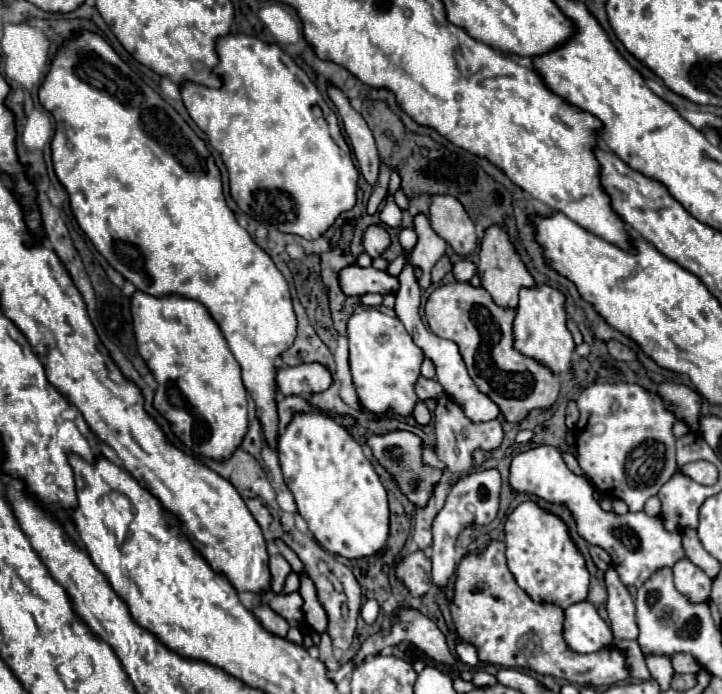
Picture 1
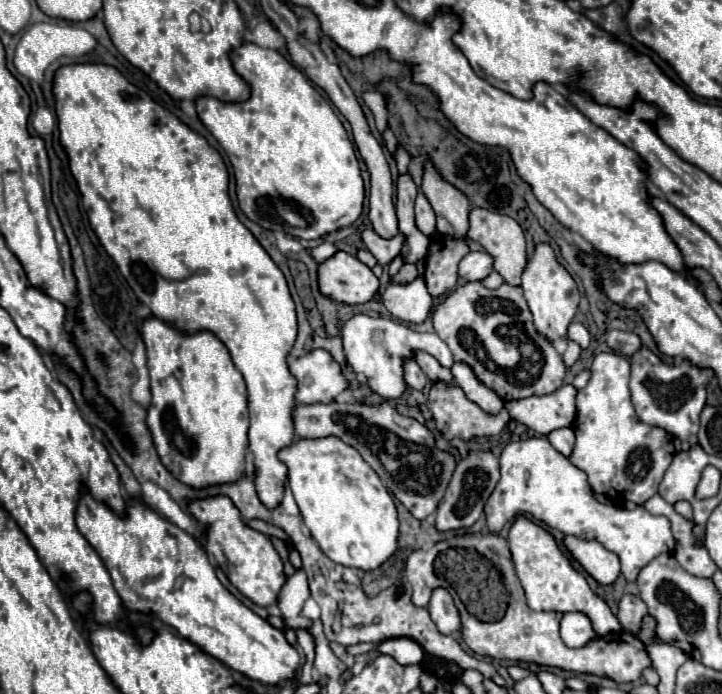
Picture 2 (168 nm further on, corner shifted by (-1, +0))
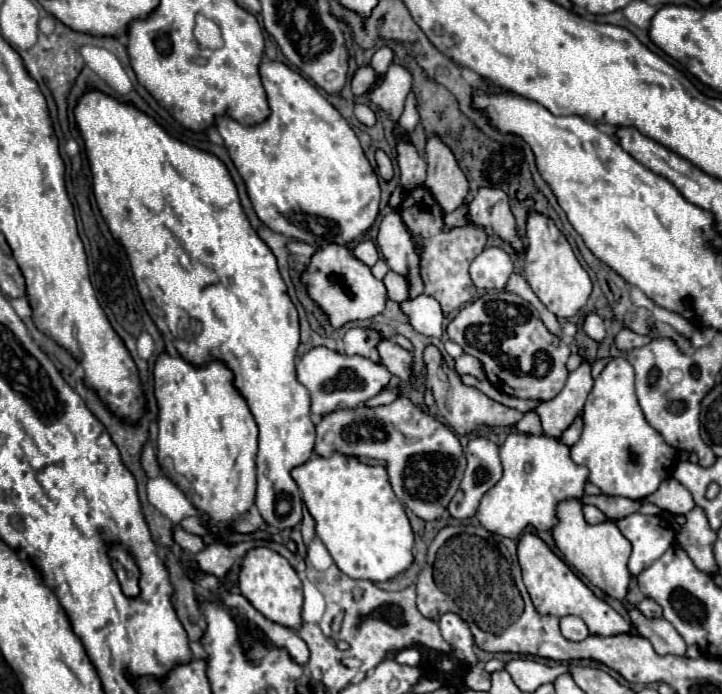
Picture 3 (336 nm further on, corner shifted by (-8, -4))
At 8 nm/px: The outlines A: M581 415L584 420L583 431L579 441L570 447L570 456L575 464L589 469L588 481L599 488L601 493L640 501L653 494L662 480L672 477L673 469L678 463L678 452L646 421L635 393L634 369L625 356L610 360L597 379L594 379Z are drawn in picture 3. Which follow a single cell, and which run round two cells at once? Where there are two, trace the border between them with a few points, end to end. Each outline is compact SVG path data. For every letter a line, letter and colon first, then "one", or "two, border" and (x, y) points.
A: one

